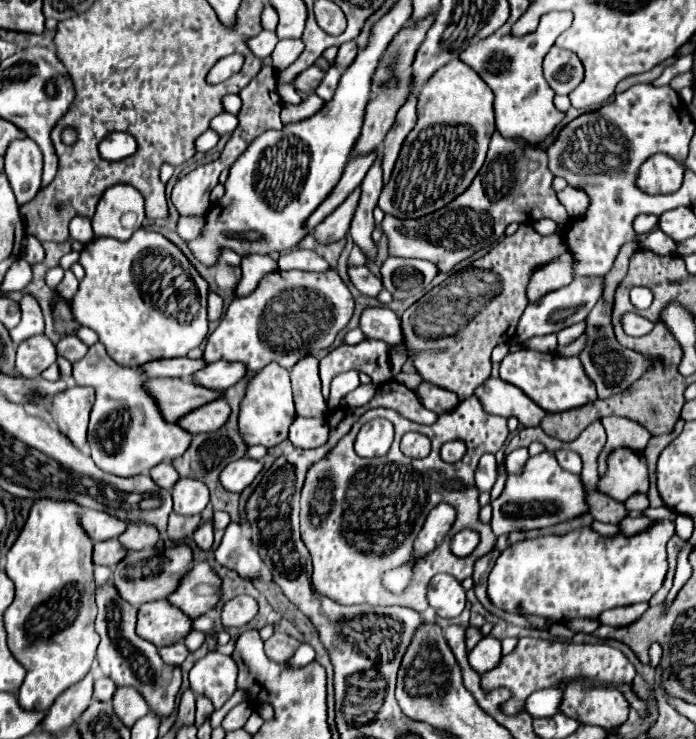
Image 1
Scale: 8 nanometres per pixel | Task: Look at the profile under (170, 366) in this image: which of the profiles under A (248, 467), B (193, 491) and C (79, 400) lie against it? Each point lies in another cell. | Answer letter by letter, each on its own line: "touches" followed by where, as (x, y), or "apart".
A: apart
B: apart
C: apart

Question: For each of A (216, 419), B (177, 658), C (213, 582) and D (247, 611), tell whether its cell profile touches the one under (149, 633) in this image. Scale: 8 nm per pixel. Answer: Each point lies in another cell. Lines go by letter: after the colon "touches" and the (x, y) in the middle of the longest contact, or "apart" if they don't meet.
A: apart
B: touches (171, 644)
C: touches (178, 608)
D: apart

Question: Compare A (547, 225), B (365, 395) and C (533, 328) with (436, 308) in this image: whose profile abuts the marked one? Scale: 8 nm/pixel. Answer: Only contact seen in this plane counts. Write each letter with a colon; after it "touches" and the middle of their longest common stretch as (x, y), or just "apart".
A: touches (542, 234)
B: apart
C: touches (519, 319)

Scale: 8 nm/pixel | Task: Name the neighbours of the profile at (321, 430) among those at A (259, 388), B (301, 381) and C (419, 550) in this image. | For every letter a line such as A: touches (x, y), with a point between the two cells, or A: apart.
A: touches (289, 426)
B: touches (310, 417)
C: apart

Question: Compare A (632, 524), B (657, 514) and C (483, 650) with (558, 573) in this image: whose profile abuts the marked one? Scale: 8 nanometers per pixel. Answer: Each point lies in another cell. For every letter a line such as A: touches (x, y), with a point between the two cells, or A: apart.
A: touches (636, 532)
B: touches (662, 520)
C: apart

